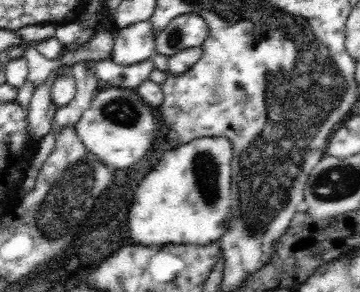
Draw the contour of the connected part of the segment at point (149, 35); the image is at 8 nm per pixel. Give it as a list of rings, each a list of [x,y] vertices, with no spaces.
[[[149,19],[115,31],[112,62],[124,66],[134,65],[154,53],[156,33],[152,30]]]

